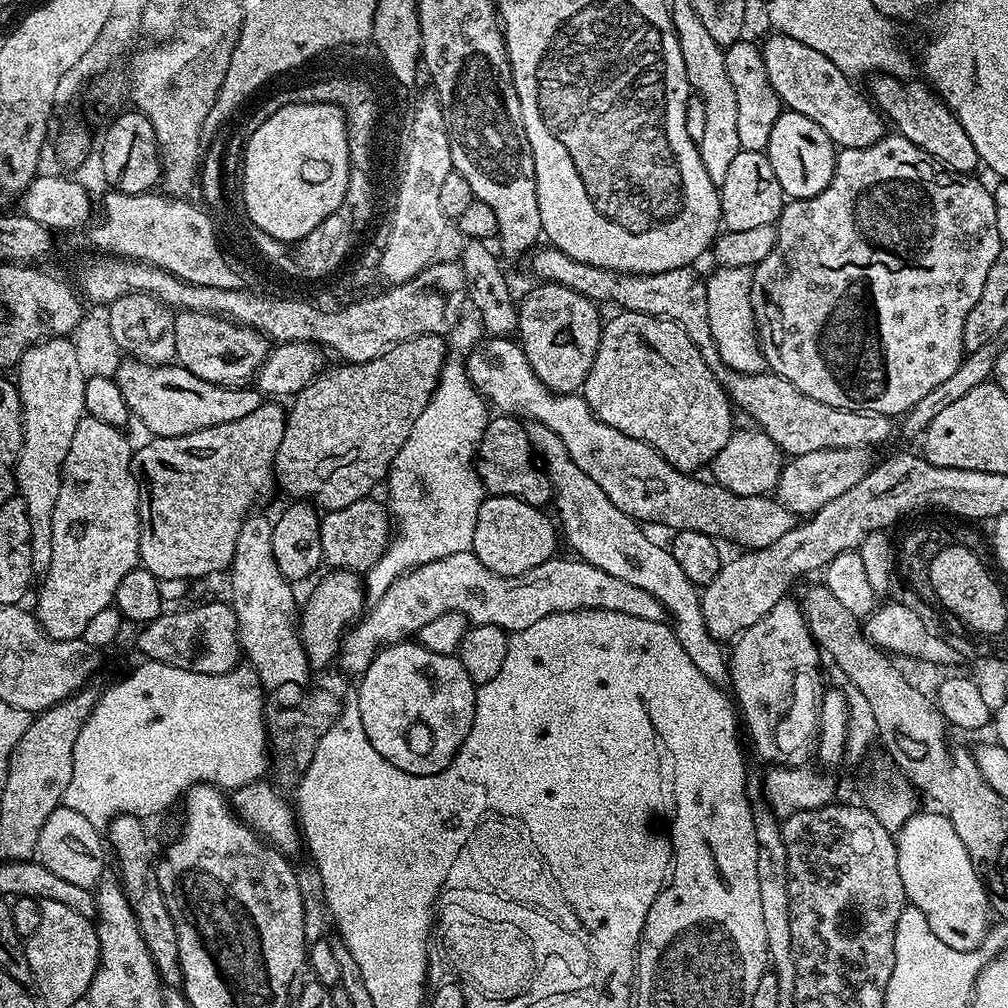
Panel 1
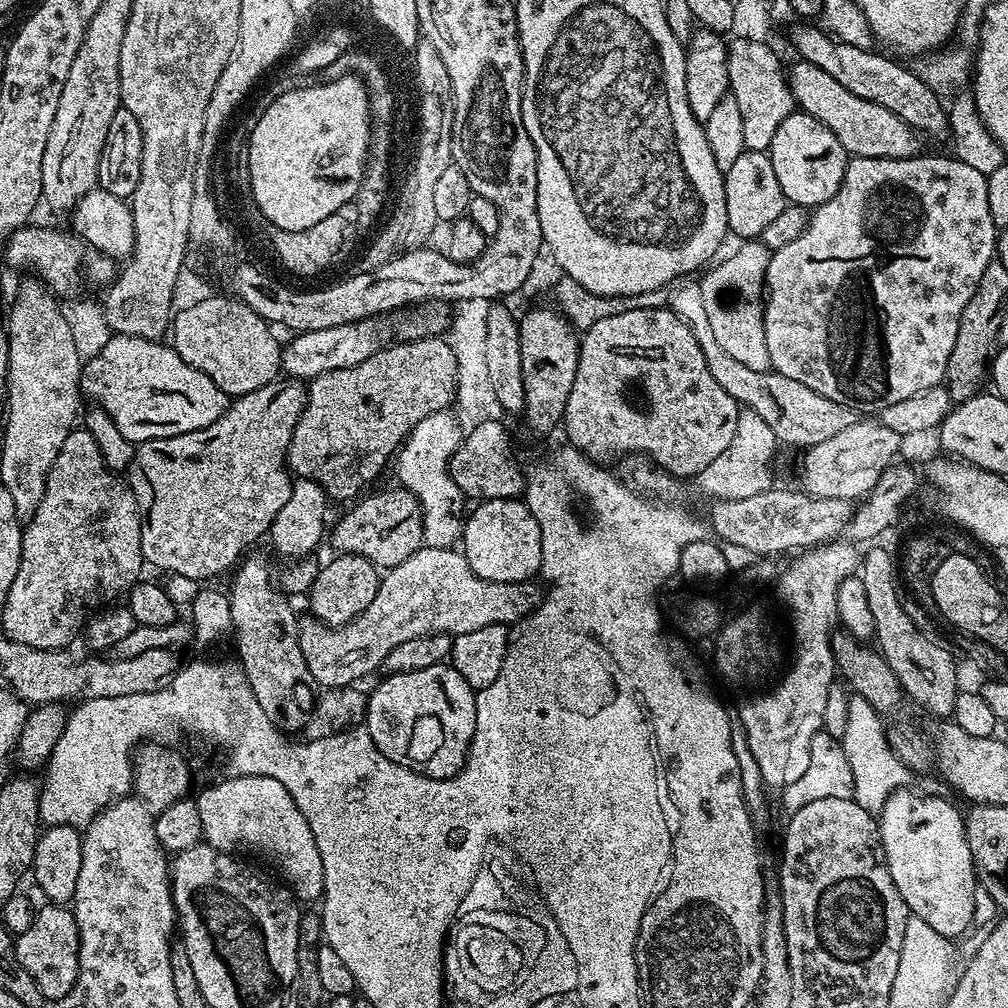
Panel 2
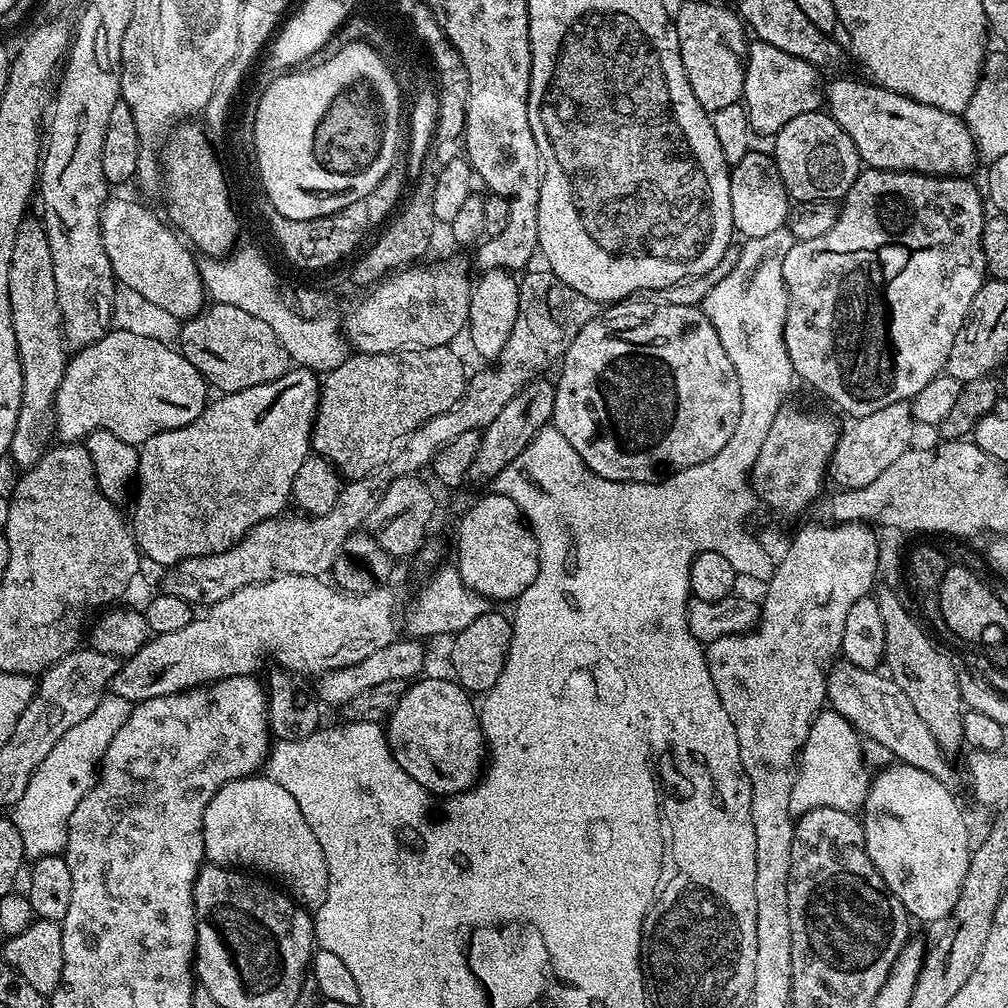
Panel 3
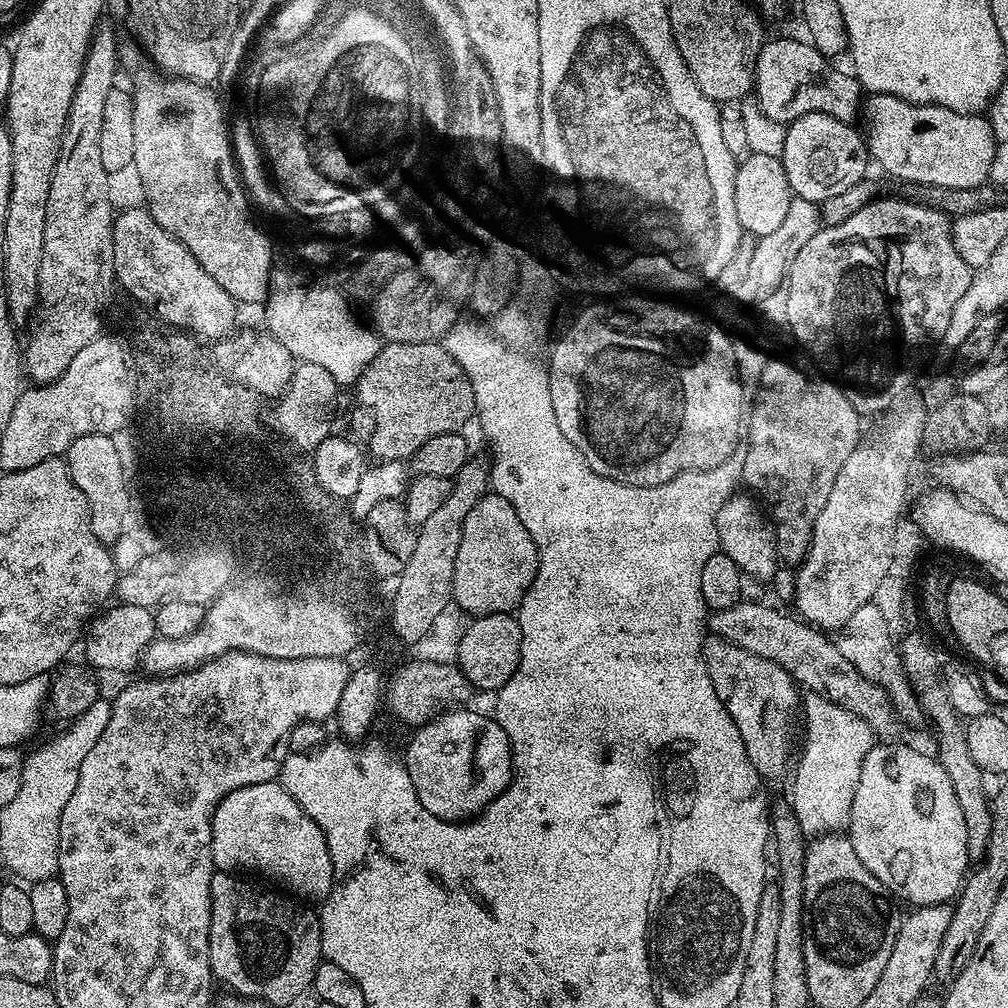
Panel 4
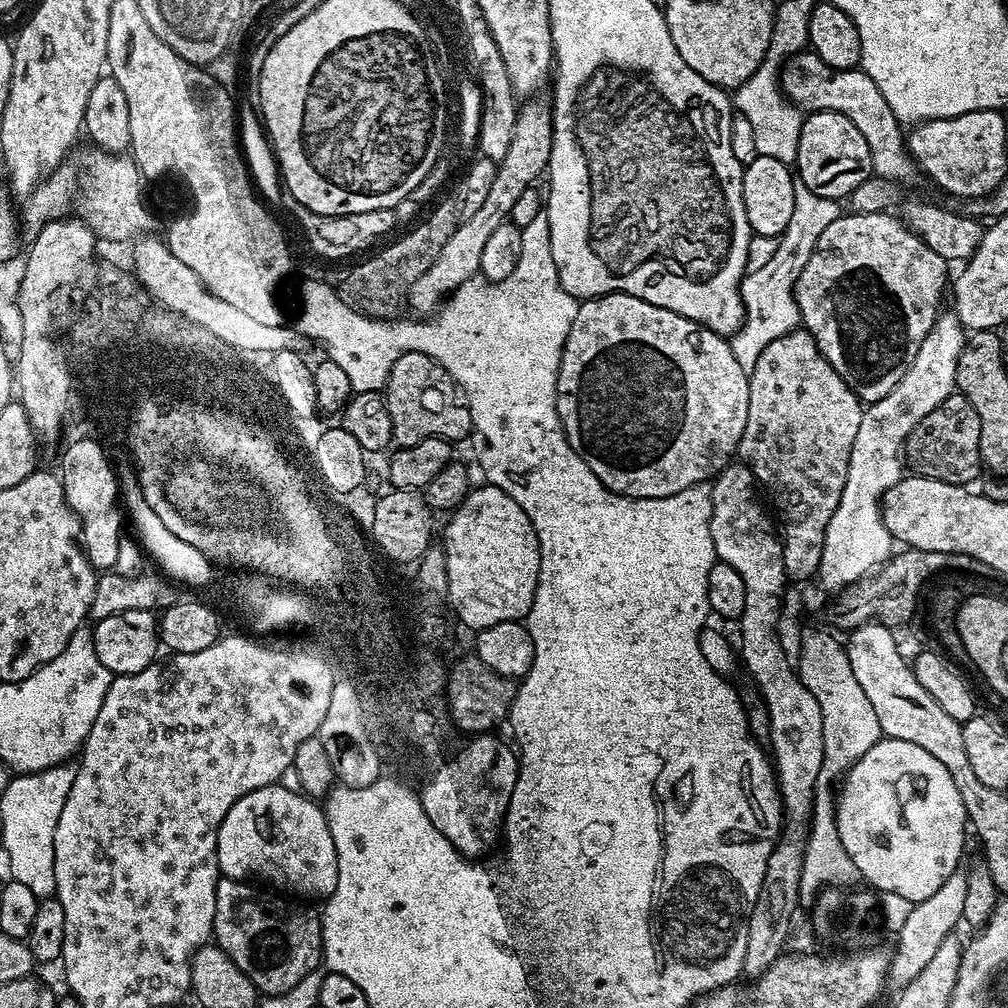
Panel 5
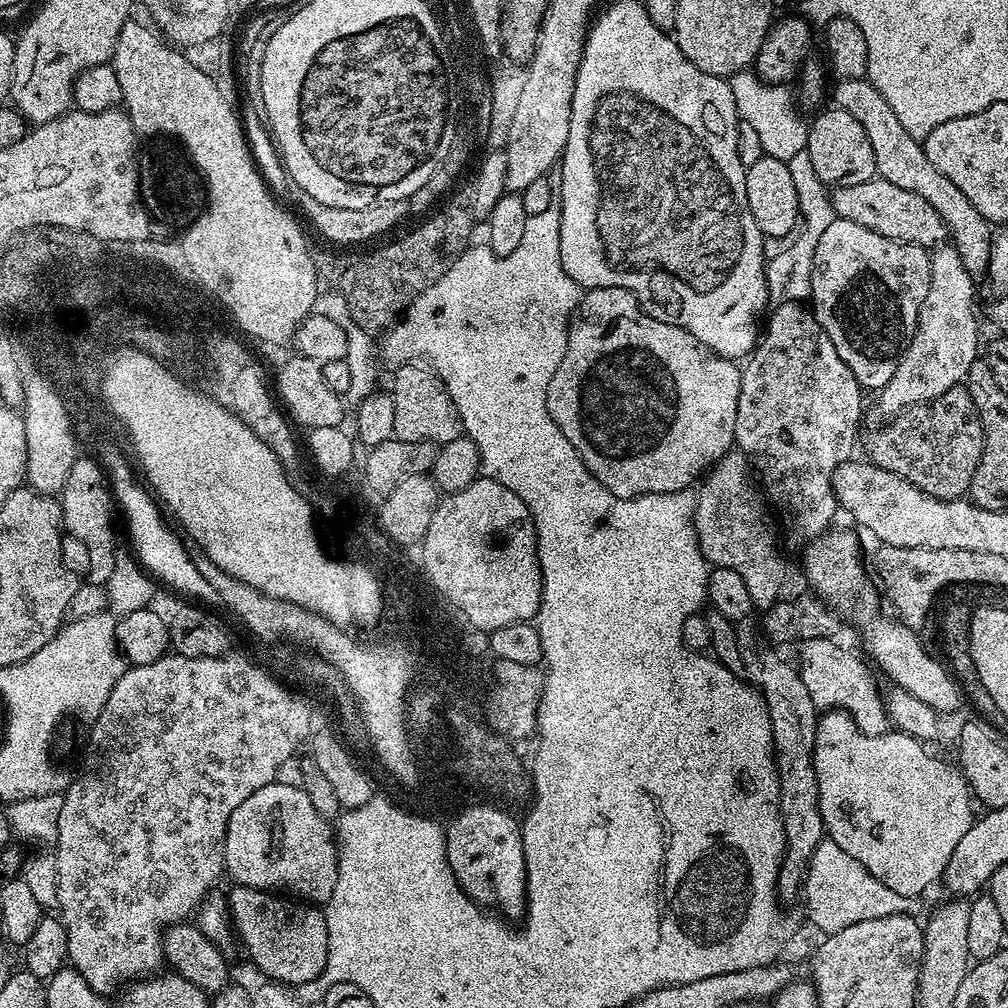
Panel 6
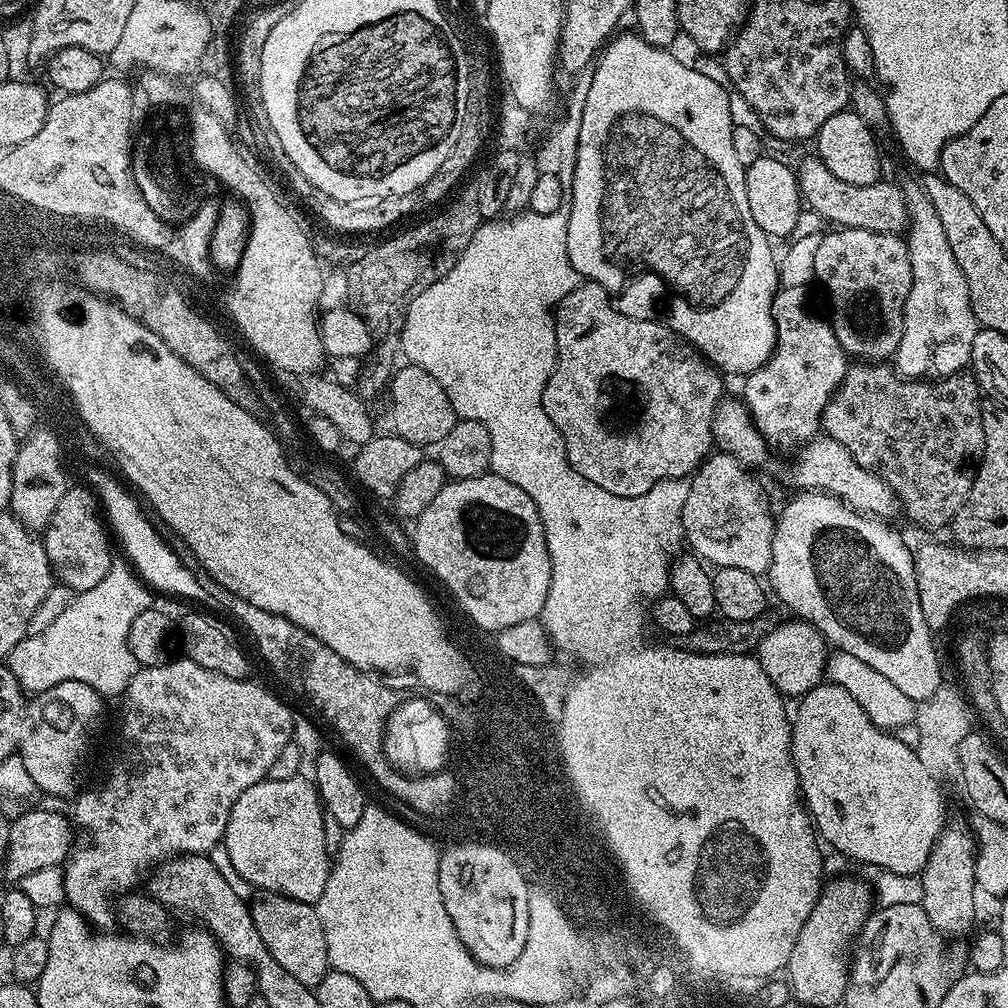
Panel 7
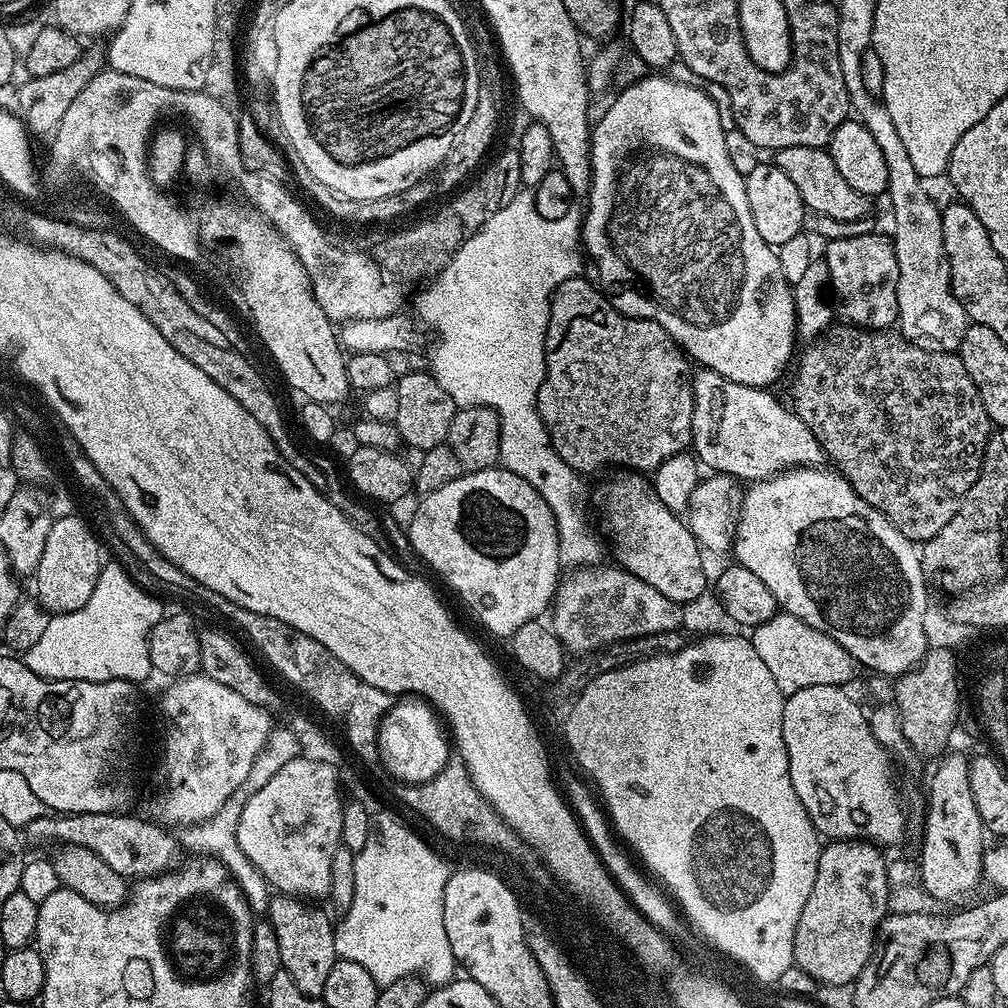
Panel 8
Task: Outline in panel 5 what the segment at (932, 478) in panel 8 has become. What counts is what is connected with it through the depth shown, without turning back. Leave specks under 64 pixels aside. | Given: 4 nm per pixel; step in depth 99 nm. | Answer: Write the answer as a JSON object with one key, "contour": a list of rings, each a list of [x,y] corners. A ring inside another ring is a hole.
{"contour":[[[953,394],[942,402],[908,435],[903,455],[906,464],[915,475],[934,478],[951,484],[971,485],[976,475],[981,475],[980,463],[980,423],[974,406],[963,394]]]}

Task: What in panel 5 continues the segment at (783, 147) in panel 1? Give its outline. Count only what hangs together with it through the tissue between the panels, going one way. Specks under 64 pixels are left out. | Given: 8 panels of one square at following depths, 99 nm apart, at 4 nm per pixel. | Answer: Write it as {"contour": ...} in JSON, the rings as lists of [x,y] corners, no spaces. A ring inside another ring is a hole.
{"contour":[[[814,112],[803,117],[800,125],[800,137],[798,138],[798,154],[794,165],[795,175],[799,183],[805,184],[810,190],[814,190],[817,198],[830,198],[837,202],[843,201],[862,182],[873,175],[872,159],[870,158],[870,146],[866,146],[866,138],[858,131],[858,126],[850,122],[837,112]]]}

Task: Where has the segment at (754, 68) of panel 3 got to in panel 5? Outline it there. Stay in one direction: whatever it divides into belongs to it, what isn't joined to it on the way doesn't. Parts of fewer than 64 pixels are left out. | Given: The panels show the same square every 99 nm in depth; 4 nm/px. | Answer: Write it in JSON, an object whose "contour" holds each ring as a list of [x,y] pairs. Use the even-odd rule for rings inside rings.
{"contour":[[[805,50],[785,60],[780,70],[780,90],[801,113],[837,112],[850,118],[850,122],[858,126],[862,138],[866,138],[866,146],[870,146],[875,175],[901,186],[922,180],[920,167],[908,152],[906,132],[899,118],[894,110],[890,110],[886,98],[882,98],[882,90],[874,86],[874,78],[870,78],[870,74],[859,67],[838,70],[834,66],[826,66],[816,52]]]}

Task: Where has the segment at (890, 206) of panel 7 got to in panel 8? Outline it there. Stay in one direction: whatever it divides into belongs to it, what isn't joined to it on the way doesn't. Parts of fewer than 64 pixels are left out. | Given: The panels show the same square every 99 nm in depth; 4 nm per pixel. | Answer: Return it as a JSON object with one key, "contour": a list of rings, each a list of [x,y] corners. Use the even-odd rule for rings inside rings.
{"contour":[[[786,146],[774,152],[774,162],[790,182],[794,182],[798,194],[802,198],[805,209],[809,213],[828,215],[830,218],[852,220],[862,219],[869,215],[869,197],[858,194],[842,174],[838,174],[838,166],[834,166],[834,158],[827,150],[814,146]]]}

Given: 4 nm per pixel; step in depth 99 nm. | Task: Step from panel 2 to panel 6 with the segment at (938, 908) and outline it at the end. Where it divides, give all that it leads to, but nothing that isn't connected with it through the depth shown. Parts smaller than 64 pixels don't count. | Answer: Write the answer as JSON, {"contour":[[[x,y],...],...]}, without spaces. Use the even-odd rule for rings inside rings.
{"contour":[[[828,710],[823,713],[816,721],[816,737],[814,738],[814,770],[818,780],[818,802],[820,803],[820,813],[824,823],[824,831],[827,839],[837,843],[850,858],[860,862],[862,866],[878,878],[885,886],[890,886],[897,894],[923,897],[923,892],[931,886],[932,883],[939,881],[946,870],[946,862],[950,862],[950,854],[954,854],[954,846],[962,839],[962,834],[970,830],[974,819],[972,813],[973,797],[970,795],[968,781],[964,779],[963,772],[959,767],[947,764],[944,760],[939,760],[936,756],[931,756],[927,752],[925,745],[917,740],[915,736],[908,736],[904,732],[889,730],[886,733],[877,736],[867,736],[859,726],[855,724],[854,718],[850,713],[841,710]]]}

